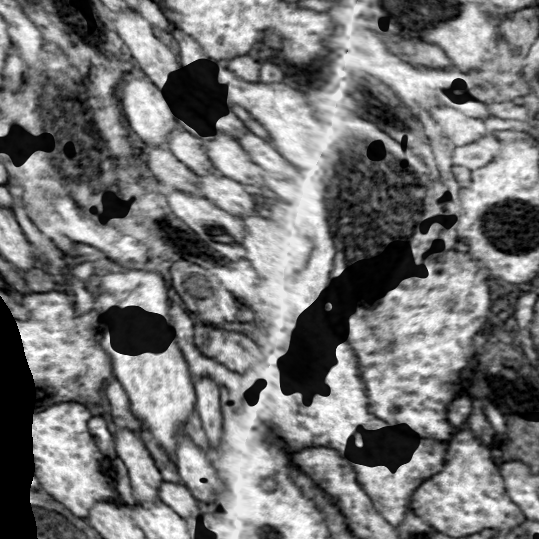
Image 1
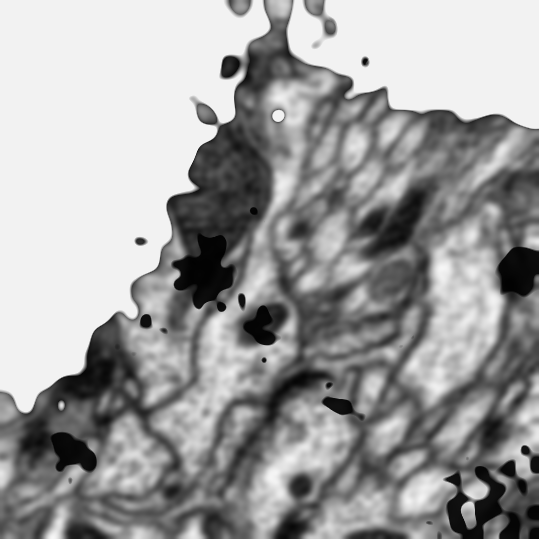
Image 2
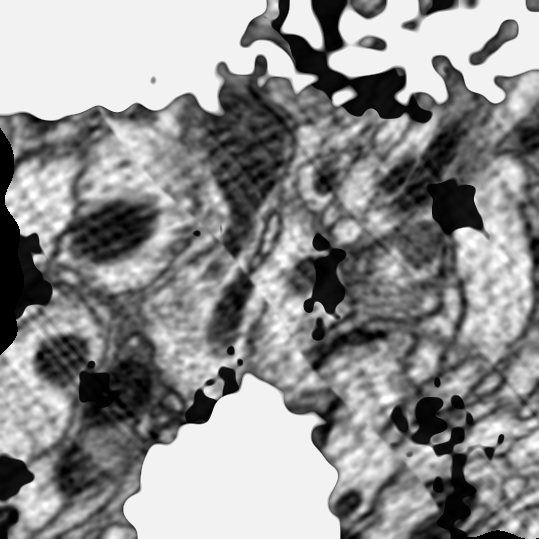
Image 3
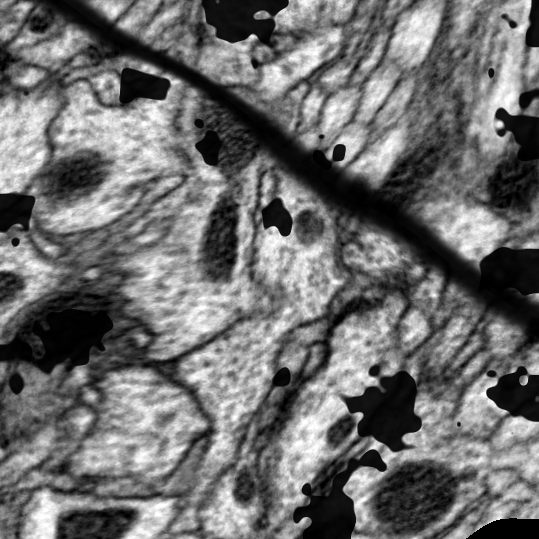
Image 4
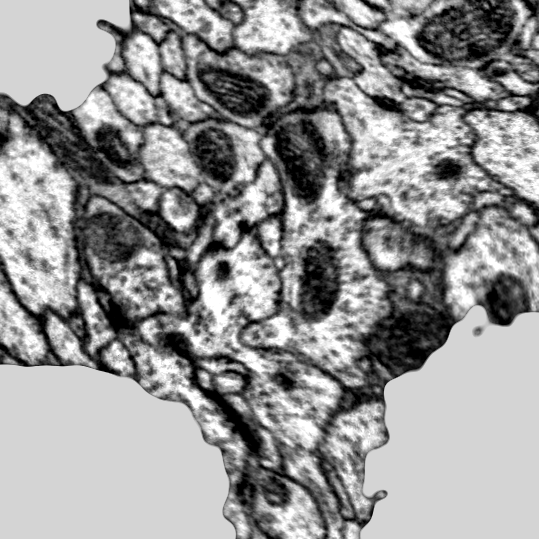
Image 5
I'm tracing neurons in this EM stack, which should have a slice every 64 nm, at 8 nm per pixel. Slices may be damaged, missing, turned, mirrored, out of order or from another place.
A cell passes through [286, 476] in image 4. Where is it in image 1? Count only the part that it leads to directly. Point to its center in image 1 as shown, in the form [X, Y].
[285, 526]

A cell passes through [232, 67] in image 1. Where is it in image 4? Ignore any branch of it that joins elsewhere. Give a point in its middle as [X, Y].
[282, 44]

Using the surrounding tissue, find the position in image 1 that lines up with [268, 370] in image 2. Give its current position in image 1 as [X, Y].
[286, 411]

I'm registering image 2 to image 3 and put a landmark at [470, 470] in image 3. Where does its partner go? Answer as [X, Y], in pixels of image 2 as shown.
[409, 528]

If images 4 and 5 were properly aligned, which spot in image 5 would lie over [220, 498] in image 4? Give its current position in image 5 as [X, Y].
[303, 513]

